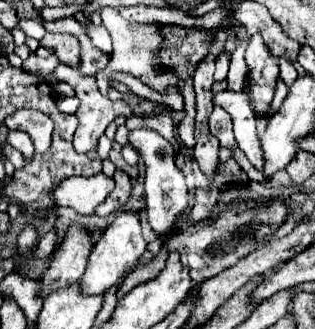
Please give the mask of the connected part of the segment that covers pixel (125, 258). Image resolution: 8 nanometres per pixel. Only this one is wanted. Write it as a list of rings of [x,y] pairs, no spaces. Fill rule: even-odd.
[[[131,211],[119,213],[93,247],[93,253],[87,263],[87,271],[81,277],[81,291],[87,295],[105,293],[109,287],[113,287],[125,275],[125,271],[129,271],[137,265],[137,259],[145,253],[145,247],[147,247],[147,243],[141,235],[139,215],[131,213]]]

